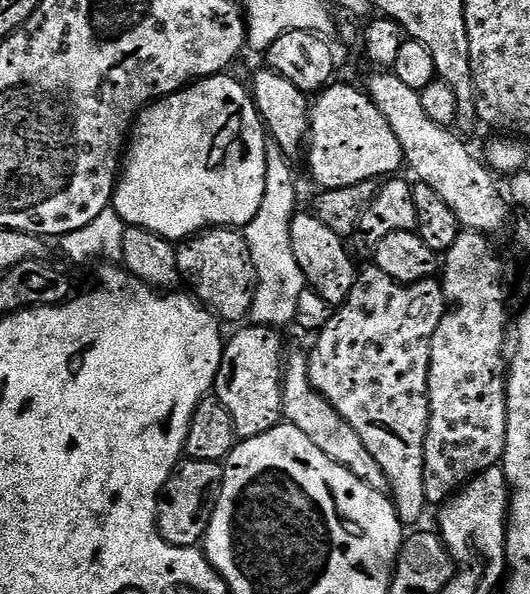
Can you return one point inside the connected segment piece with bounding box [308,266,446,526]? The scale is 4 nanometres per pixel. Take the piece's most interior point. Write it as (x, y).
(371, 361)

